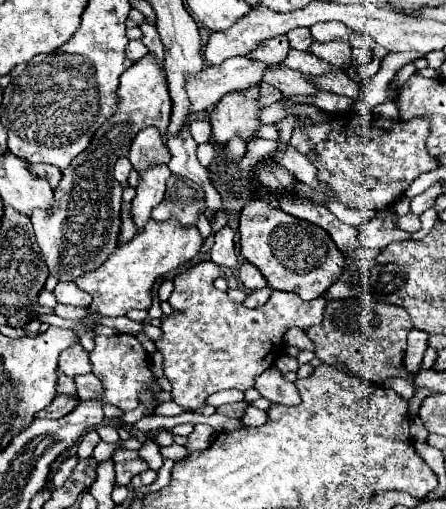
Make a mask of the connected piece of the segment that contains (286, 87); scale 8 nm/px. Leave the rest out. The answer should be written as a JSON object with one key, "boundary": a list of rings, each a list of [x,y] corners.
{"boundary":[[[284,64],[268,68],[264,82],[278,88],[282,94],[316,94],[318,92],[318,88],[314,84],[310,84],[300,72],[290,70]]]}

